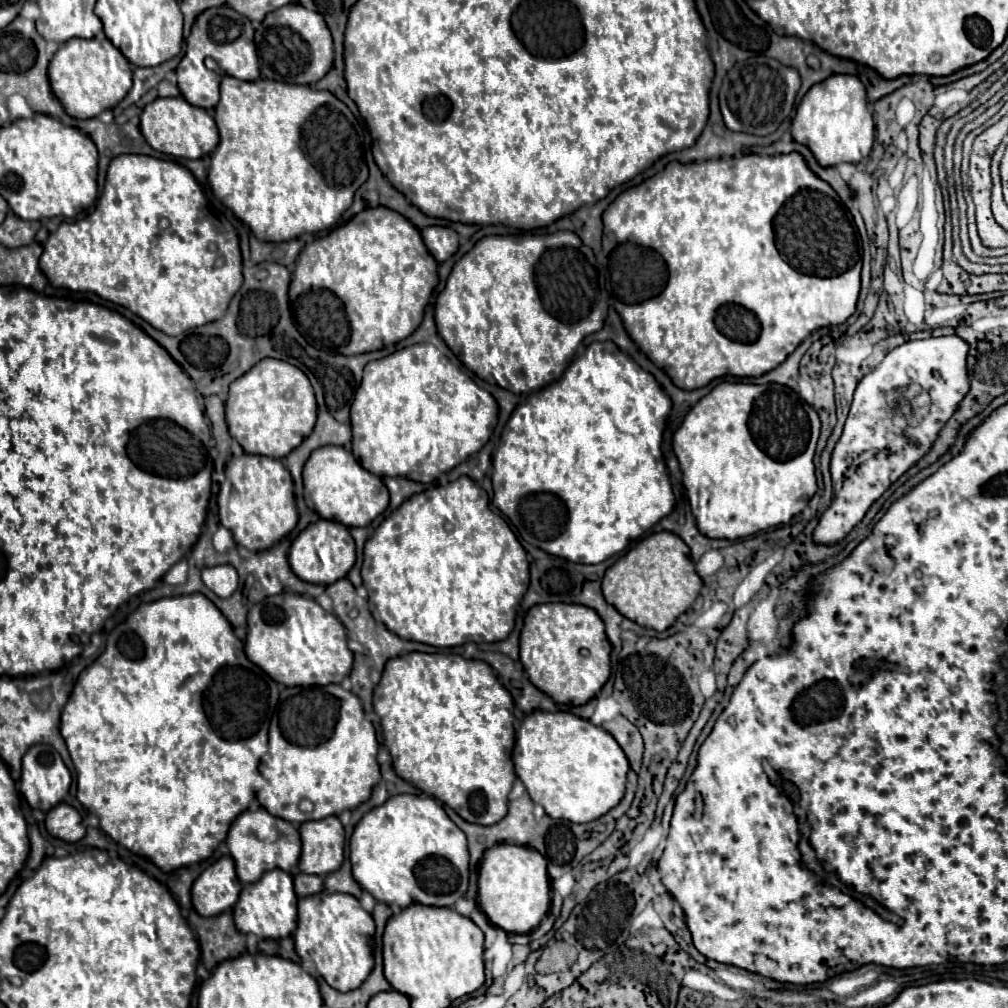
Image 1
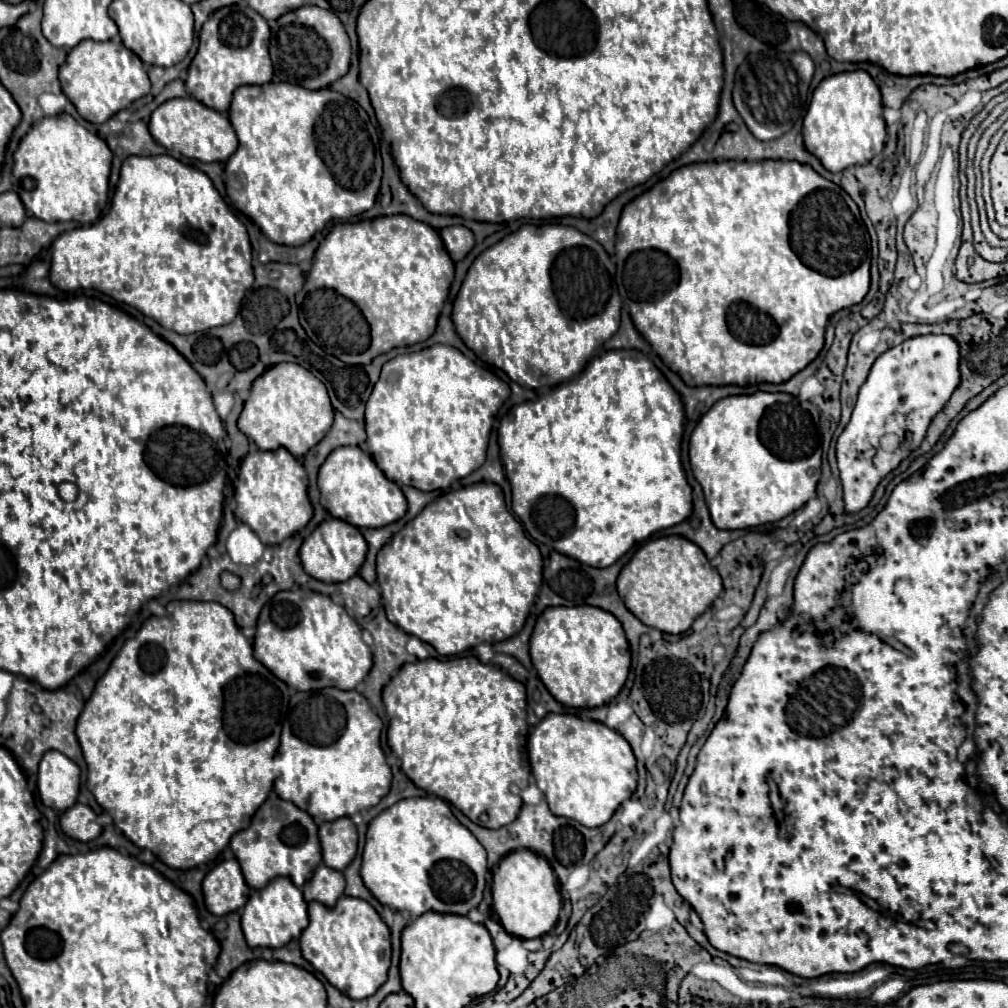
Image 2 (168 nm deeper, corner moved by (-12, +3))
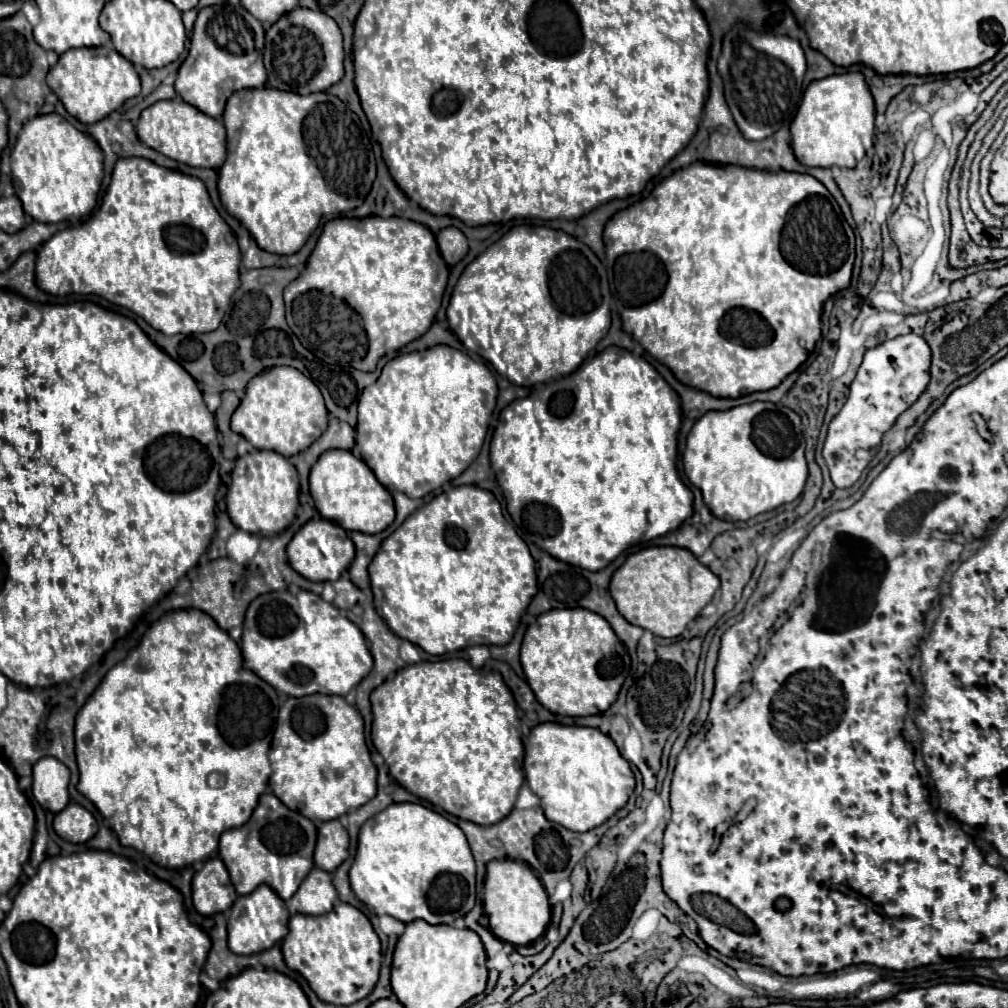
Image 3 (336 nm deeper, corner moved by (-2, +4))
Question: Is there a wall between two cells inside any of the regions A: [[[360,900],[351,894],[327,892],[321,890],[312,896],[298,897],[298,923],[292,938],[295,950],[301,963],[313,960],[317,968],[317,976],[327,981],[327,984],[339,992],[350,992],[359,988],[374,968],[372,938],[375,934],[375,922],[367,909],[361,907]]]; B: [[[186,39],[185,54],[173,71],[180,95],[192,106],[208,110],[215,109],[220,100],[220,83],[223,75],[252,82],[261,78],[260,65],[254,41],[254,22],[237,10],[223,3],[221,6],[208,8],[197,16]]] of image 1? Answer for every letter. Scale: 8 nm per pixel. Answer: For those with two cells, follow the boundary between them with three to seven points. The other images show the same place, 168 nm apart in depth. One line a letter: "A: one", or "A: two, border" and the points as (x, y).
A: one
B: one

